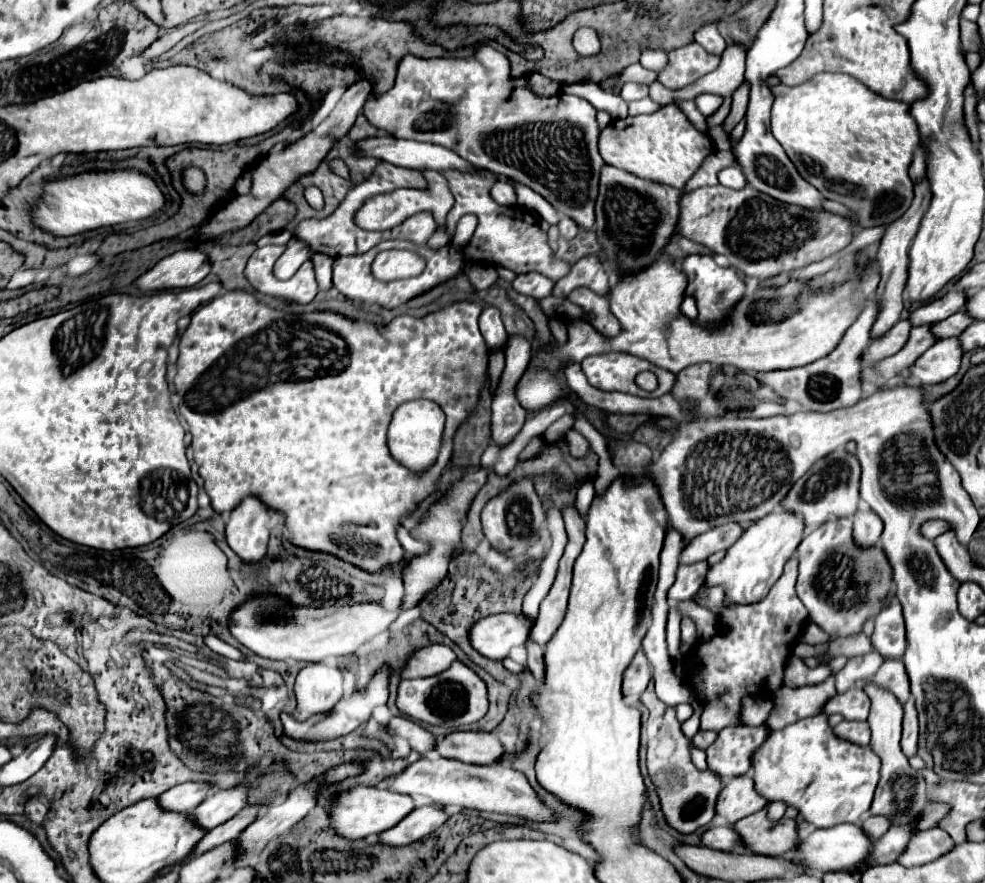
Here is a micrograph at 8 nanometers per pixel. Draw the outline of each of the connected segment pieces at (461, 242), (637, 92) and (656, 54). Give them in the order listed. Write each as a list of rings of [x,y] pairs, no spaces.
[[[473,214],[464,215],[457,224],[455,234],[453,236],[453,245],[463,248],[471,238],[478,224],[478,219]]]
[[[625,83],[625,87],[623,87],[623,93],[621,93],[621,97],[627,101],[627,103],[631,103],[631,101],[639,101],[644,97],[647,97],[649,94],[649,87],[647,85],[641,85],[637,83]]]
[[[645,47],[641,51],[641,59],[639,59],[639,63],[651,71],[661,71],[665,67],[665,61],[667,61],[667,51],[653,49],[653,47]]]

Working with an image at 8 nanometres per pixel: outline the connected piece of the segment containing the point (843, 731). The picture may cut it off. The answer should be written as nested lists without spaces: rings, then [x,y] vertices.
[[[841,721],[833,731],[839,739],[845,739],[857,745],[869,745],[871,733],[869,733],[867,721]]]

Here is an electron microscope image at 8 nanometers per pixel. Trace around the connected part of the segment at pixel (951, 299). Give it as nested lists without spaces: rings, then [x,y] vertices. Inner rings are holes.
[[[949,291],[947,295],[927,303],[927,305],[921,305],[919,309],[911,311],[909,313],[909,323],[913,327],[917,325],[927,325],[927,323],[935,323],[935,321],[941,321],[957,311],[963,309],[963,303],[965,303],[965,293],[963,291]]]

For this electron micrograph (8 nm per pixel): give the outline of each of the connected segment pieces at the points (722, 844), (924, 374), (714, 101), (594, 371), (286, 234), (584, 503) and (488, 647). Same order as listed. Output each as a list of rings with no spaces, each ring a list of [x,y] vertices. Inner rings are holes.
[[[709,827],[701,835],[701,843],[705,847],[719,849],[719,851],[739,851],[739,853],[745,853],[743,845],[739,841],[739,835],[731,827]]]
[[[957,337],[943,339],[941,343],[933,345],[933,349],[927,349],[913,367],[907,369],[907,377],[921,383],[921,385],[933,385],[949,379],[959,371],[963,351],[959,349]]]
[[[705,93],[705,95],[699,95],[699,97],[695,99],[697,109],[699,109],[705,117],[711,115],[711,113],[715,113],[721,103],[723,103],[723,97],[721,97],[721,95],[715,95],[715,93]]]
[[[605,353],[591,355],[581,363],[587,381],[603,391],[621,391],[637,397],[661,397],[671,391],[675,383],[675,375],[651,365],[645,359],[627,355],[627,353]],[[641,371],[653,371],[659,379],[659,387],[655,391],[645,391],[635,383],[635,377]]]
[[[289,230],[280,231],[278,233],[270,233],[260,239],[260,247],[266,245],[286,245],[291,239],[291,232]]]
[[[587,477],[587,481],[577,491],[577,509],[581,511],[583,517],[587,515],[587,509],[593,501],[593,495],[595,495],[595,485],[593,483],[595,483],[595,477]]]
[[[497,613],[471,627],[471,645],[485,657],[501,661],[513,647],[521,647],[533,627],[523,613]]]

